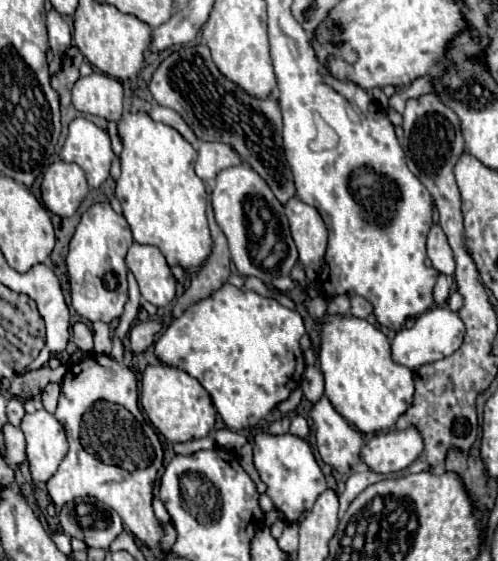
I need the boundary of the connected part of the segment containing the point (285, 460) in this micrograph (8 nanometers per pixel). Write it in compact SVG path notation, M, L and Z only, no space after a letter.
M267 431L255 433L253 461L261 479L267 483L267 495L273 499L275 507L285 513L287 521L297 521L297 517L305 509L311 509L317 497L327 489L325 477L313 457L311 447L291 433L283 435L271 435Z

